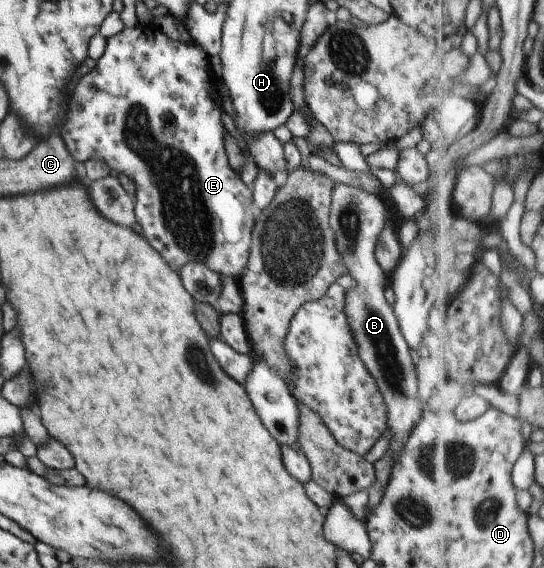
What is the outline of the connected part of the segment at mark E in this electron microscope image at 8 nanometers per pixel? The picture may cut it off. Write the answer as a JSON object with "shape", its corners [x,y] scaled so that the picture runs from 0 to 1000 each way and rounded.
{"shape":[[[252,42],[241,51],[230,48],[222,58],[211,58],[208,65],[197,65],[195,83],[189,97],[176,107],[175,118],[158,132],[145,137],[145,146],[138,153],[134,174],[131,174],[131,195],[127,210],[119,217],[119,231],[112,234],[119,255],[134,269],[142,283],[160,283],[160,280],[188,280],[200,290],[202,298],[211,298],[219,306],[228,305],[244,315],[250,342],[248,379],[252,393],[263,400],[263,414],[270,417],[274,431],[296,449],[303,463],[322,467],[331,479],[347,463],[373,465],[388,477],[401,481],[406,488],[439,488],[452,475],[458,463],[461,423],[469,400],[472,371],[463,349],[463,331],[447,322],[441,308],[436,308],[421,287],[414,262],[414,222],[406,211],[410,197],[410,176],[399,155],[401,141],[390,127],[386,116],[386,99],[381,90],[362,79],[357,70],[338,74],[318,70],[301,60],[289,46]]]}

